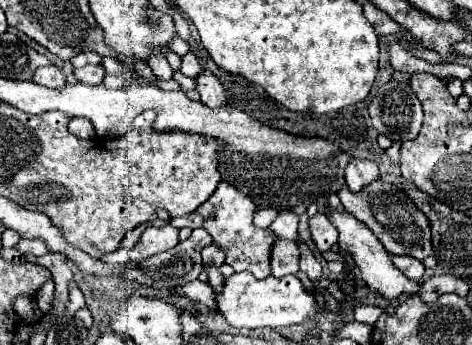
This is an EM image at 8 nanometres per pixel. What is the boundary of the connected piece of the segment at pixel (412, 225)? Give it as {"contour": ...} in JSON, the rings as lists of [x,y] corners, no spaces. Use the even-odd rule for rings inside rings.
{"contour":[[[375,180],[355,194],[347,186],[343,186],[339,198],[345,210],[353,214],[359,222],[363,222],[381,240],[387,252],[399,256],[403,254],[413,256],[417,260],[425,260],[427,256],[433,256],[429,218],[413,204],[413,200],[399,186],[383,180]]]}

